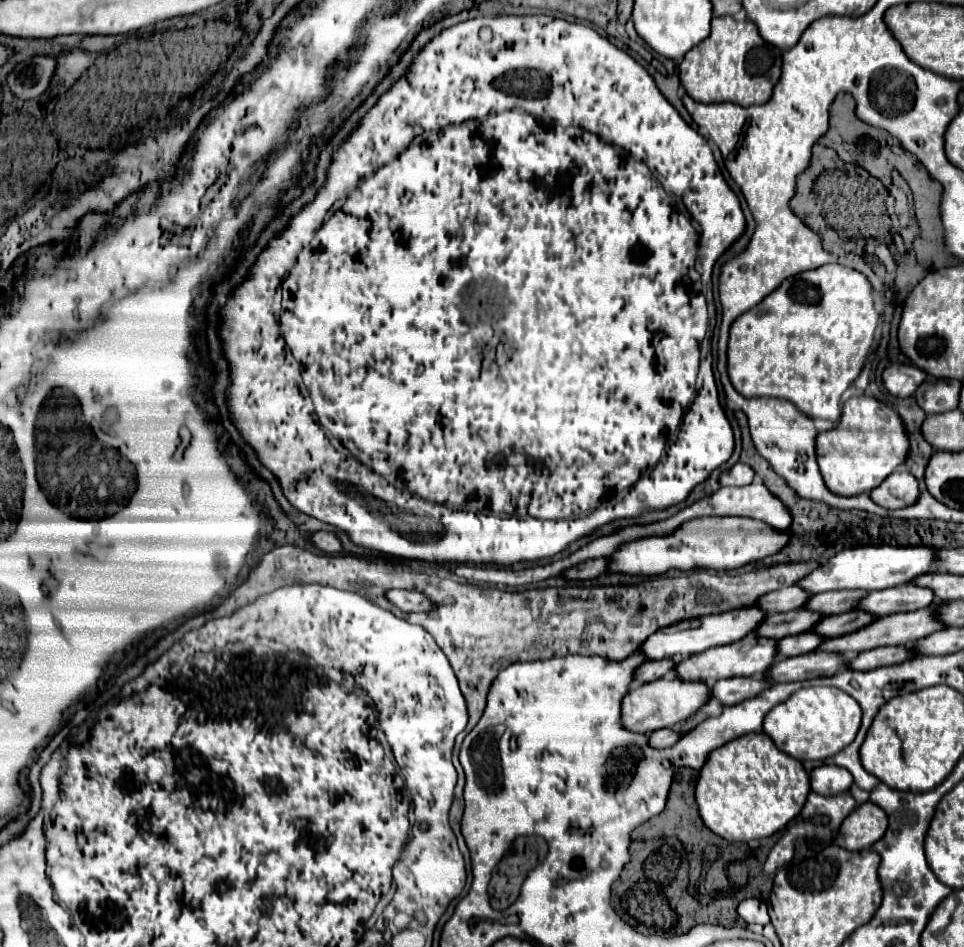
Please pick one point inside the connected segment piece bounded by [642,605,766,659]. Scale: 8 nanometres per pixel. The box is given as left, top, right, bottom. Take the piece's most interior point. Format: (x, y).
(714, 630)

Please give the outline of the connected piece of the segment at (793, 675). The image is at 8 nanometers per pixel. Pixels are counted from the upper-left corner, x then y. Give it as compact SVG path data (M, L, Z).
M814 651L808 655L788 657L776 663L772 671L768 671L770 681L786 683L786 681L806 681L824 675L834 675L838 671L848 669L848 659L844 655L828 653L828 651Z

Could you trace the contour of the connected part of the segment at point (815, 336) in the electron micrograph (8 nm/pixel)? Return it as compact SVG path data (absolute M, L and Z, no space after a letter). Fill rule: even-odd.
M836 263L822 265L814 271L804 271L796 279L786 279L780 289L774 291L774 295L768 295L760 305L740 315L732 323L728 341L730 381L742 395L788 399L812 419L836 421L842 415L840 395L860 375L874 345L876 327L878 313L874 309L872 285L860 271Z

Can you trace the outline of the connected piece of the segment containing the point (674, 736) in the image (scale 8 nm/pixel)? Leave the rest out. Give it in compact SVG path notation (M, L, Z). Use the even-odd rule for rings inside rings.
M670 727L656 729L656 731L650 733L652 747L668 747L668 745L674 745L680 737L682 737L682 733L676 731L676 729L670 729Z

